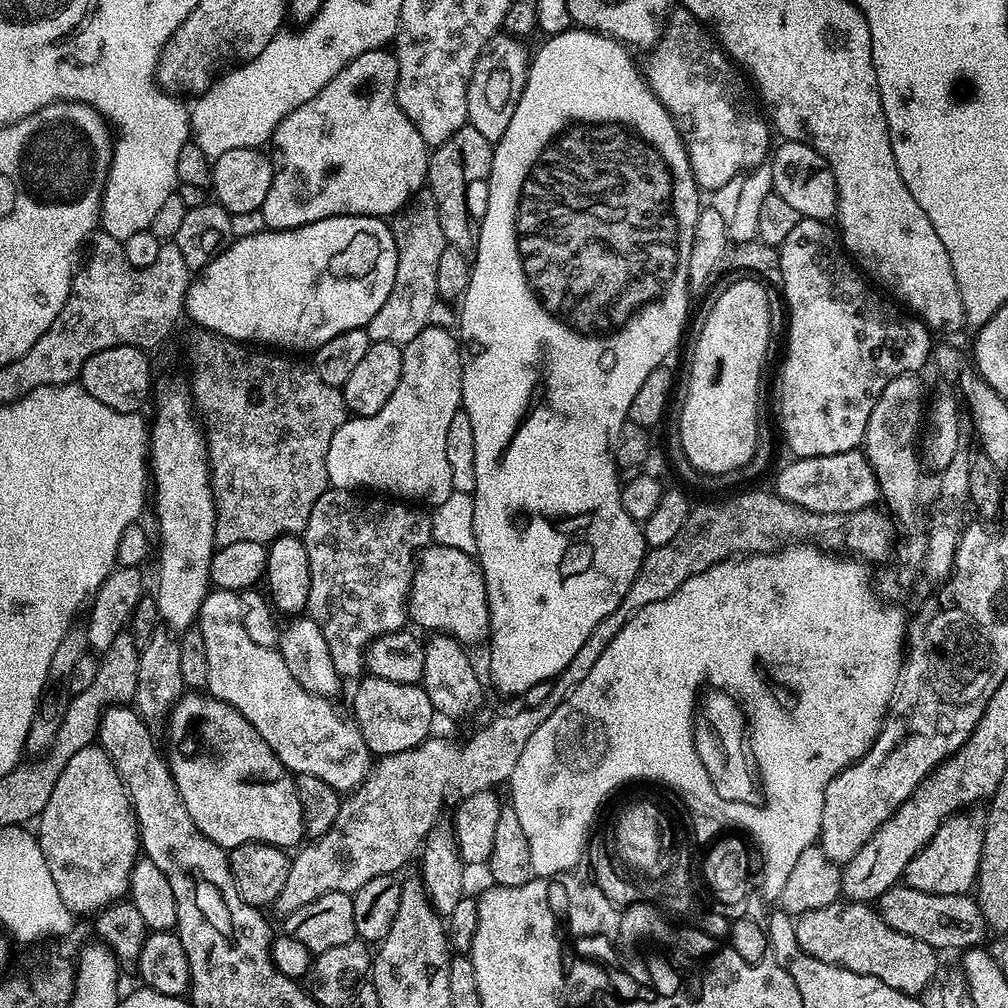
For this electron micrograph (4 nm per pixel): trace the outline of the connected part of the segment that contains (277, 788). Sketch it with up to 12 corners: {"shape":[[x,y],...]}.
{"shape":[[211,694],[166,721],[168,769],[225,850],[305,839],[293,773]]}

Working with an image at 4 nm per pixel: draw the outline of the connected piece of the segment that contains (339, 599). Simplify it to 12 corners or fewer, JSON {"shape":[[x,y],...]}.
{"shape":[[329,487],[306,612],[345,681],[409,623],[432,518]]}

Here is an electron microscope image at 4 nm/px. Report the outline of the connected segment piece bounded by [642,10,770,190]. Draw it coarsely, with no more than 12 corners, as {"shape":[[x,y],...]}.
{"shape":[[677,12],[642,75],[713,190],[765,163],[770,124]]}

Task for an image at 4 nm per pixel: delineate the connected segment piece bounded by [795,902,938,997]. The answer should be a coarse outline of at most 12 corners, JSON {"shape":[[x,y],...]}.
{"shape":[[867,903],[795,921],[810,958],[908,996],[937,979],[937,949]]}

